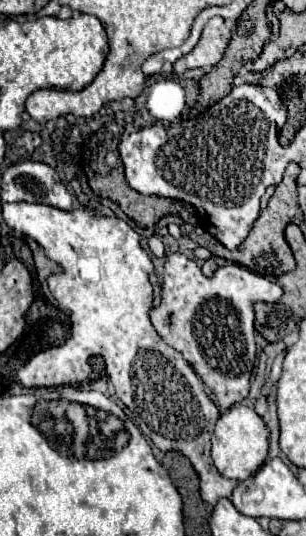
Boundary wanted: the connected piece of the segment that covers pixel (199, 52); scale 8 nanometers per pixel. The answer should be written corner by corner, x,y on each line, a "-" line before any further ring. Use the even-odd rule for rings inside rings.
211,18
203,28
201,40
197,42
197,46
185,58
179,58
173,64
173,72
183,74
189,68
215,66
223,58
223,52
229,44
229,38
231,38
231,34
229,34
223,18

